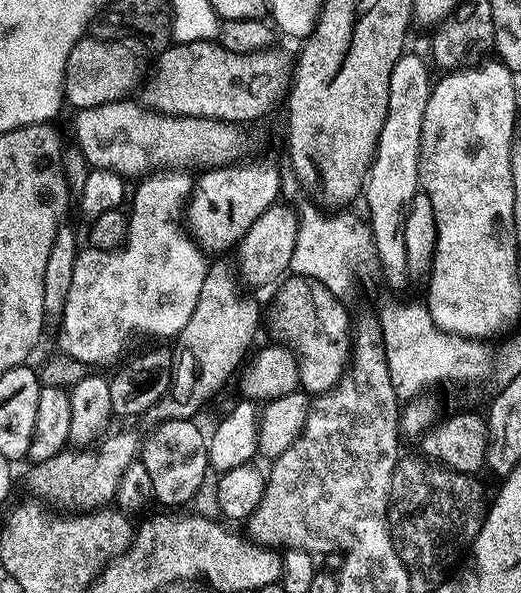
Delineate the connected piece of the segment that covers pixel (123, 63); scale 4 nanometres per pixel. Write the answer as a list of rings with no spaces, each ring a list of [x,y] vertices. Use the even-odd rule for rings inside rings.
[[[93,35],[81,37],[76,47],[72,47],[72,55],[68,55],[62,91],[65,104],[74,105],[75,110],[95,109],[97,105],[123,100],[139,84],[138,61],[133,51],[114,41],[118,39],[102,40],[106,41],[97,41]]]

